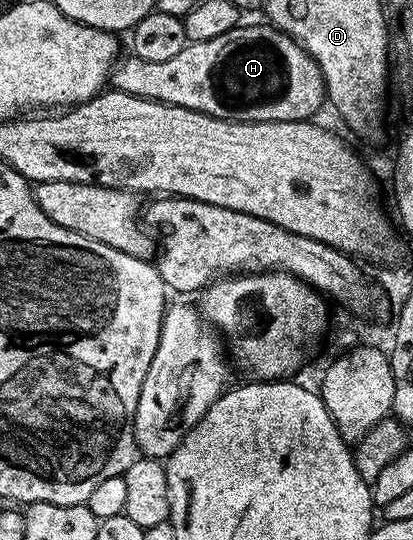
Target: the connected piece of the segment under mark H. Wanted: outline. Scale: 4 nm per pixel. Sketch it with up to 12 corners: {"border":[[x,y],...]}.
{"border":[[271,23],[117,59],[115,91],[242,122],[312,120],[314,58]]}

